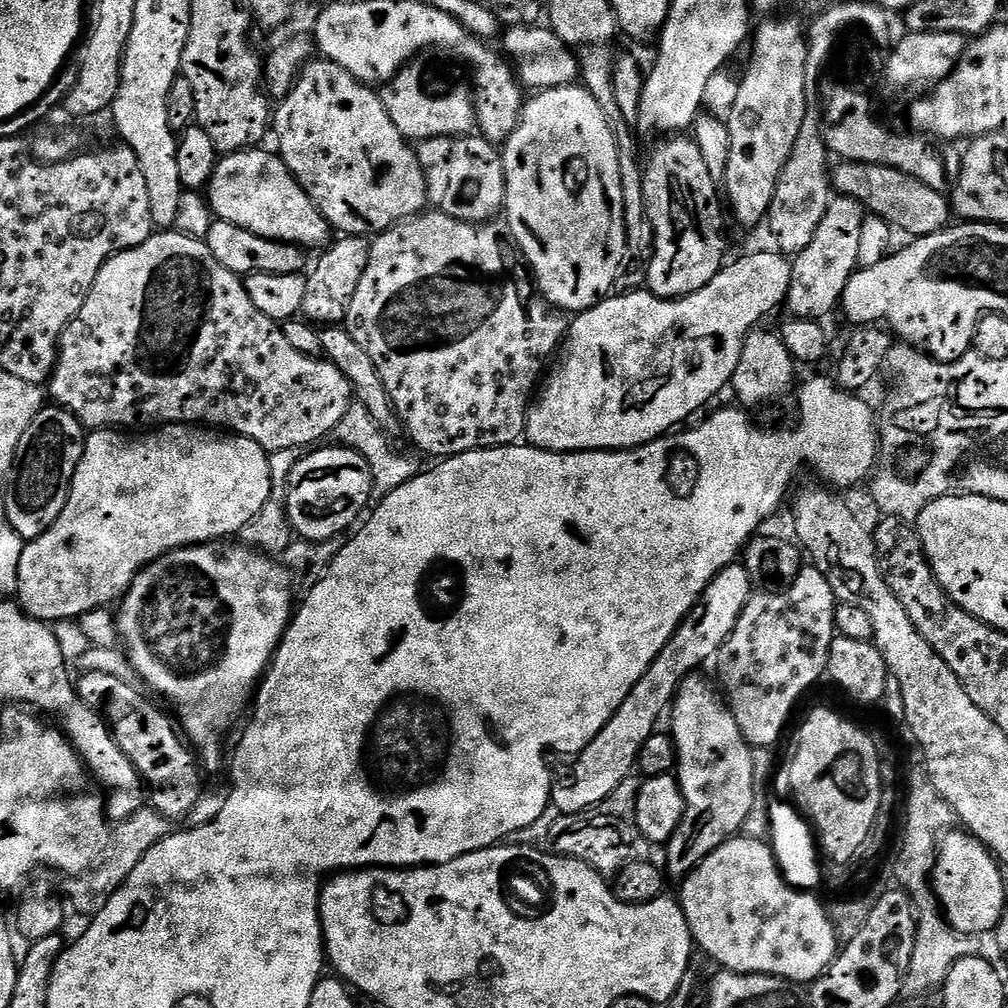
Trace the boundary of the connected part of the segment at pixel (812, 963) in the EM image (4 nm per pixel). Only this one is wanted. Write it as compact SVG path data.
M743 834L737 835L735 838L726 841L722 846L718 846L694 871L689 872L687 876L683 877L682 883L678 893L680 901L680 909L684 912L686 922L692 931L692 939L695 947L700 948L713 960L714 963L726 972L737 972L738 974L762 974L763 976L777 976L783 980L788 980L790 983L797 986L811 985L813 980L819 978L824 971L832 965L833 960L836 959L841 947L842 941L836 935L836 928L832 925L832 918L829 909L824 908L822 901L808 890L801 890L793 888L784 878L784 873L780 870L780 865L776 862L776 853L772 851L771 847L764 840L754 840L751 836Z

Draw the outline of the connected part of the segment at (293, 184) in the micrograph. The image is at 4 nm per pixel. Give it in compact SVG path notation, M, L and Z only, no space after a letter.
M257 146L242 152L229 152L217 163L206 189L213 217L242 230L250 230L262 238L299 244L305 250L327 245L330 240L328 219L316 209L306 190L302 190L279 155L275 151L264 150Z

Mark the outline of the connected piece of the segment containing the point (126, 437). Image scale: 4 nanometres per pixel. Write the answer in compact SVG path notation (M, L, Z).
M165 424L153 432L156 432L153 436L129 434L124 430L92 430L87 433L78 470L74 470L74 482L70 486L68 501L62 514L58 514L58 522L54 522L54 526L50 526L50 530L46 530L46 534L38 539L27 541L22 550L22 562L18 562L18 586L15 595L21 609L28 615L45 622L75 621L88 611L111 605L111 600L119 601L139 572L159 556L165 556L175 548L184 548L187 544L220 542L225 538L235 537L266 505L271 494L269 453L262 446L258 446L258 442L211 426L194 424Z

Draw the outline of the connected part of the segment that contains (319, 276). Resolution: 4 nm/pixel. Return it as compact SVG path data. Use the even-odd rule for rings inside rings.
M341 235L336 239L319 253L321 256L316 260L316 269L307 273L306 298L302 298L300 310L303 319L316 326L343 325L350 298L354 298L354 290L358 290L358 281L362 279L366 265L370 263L372 246L365 237Z

